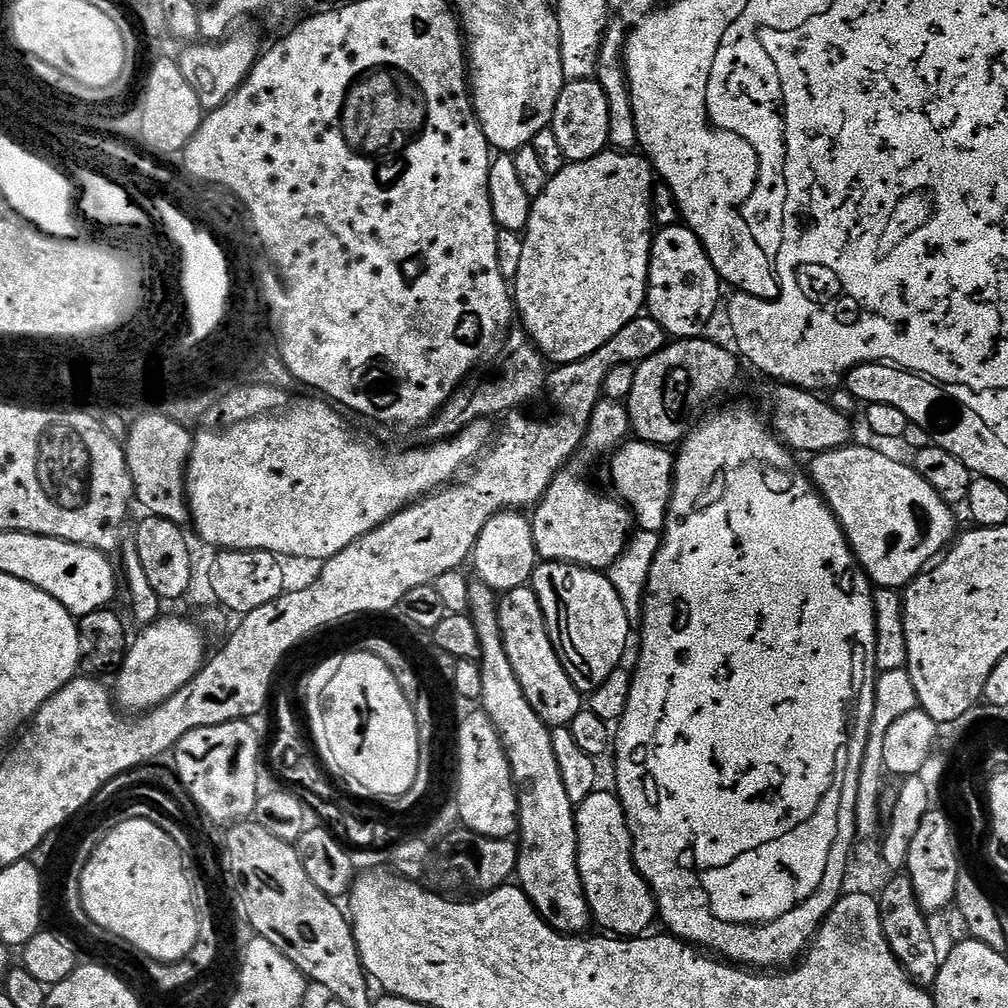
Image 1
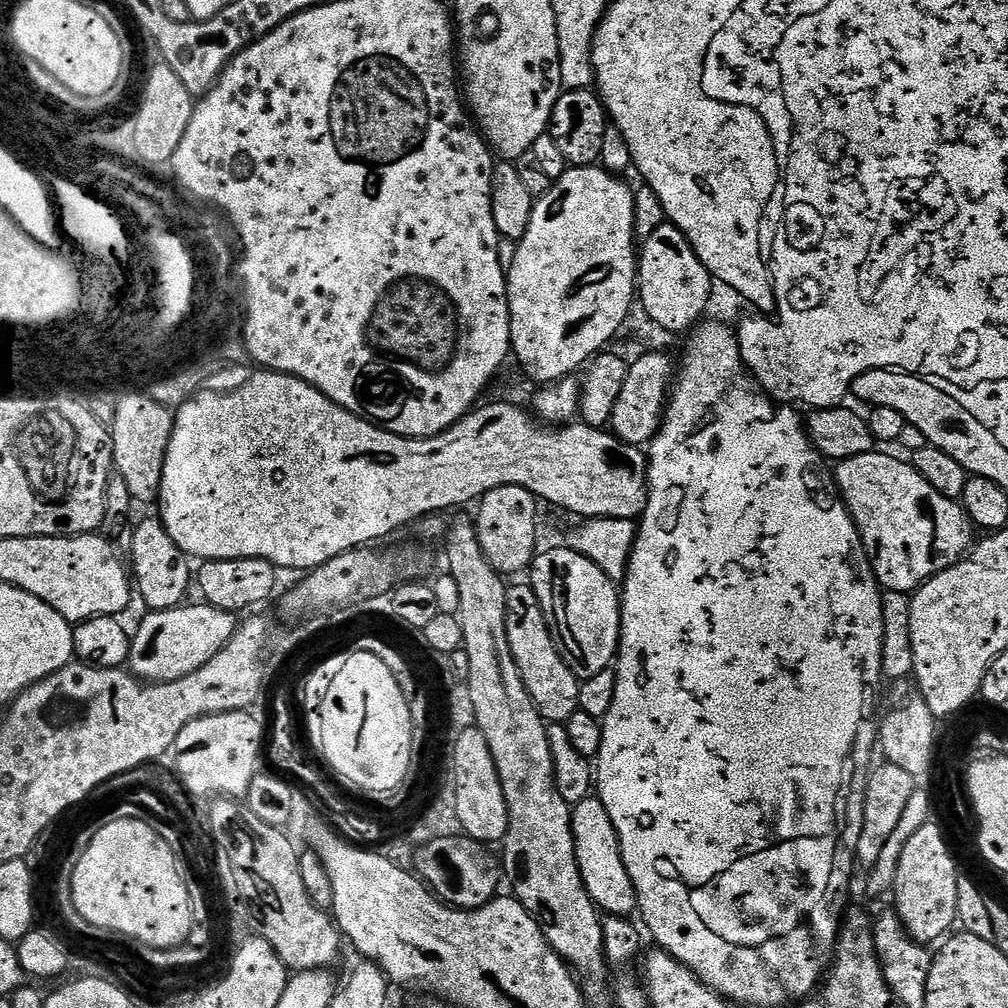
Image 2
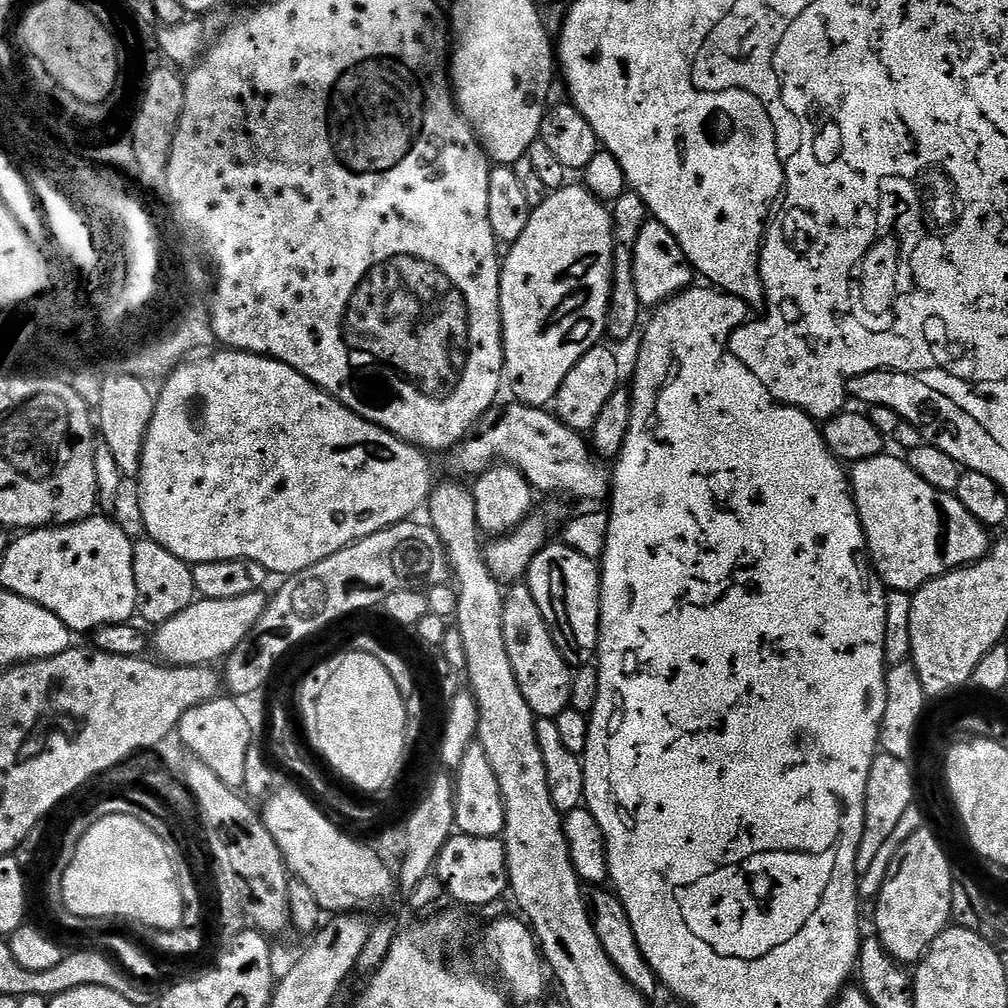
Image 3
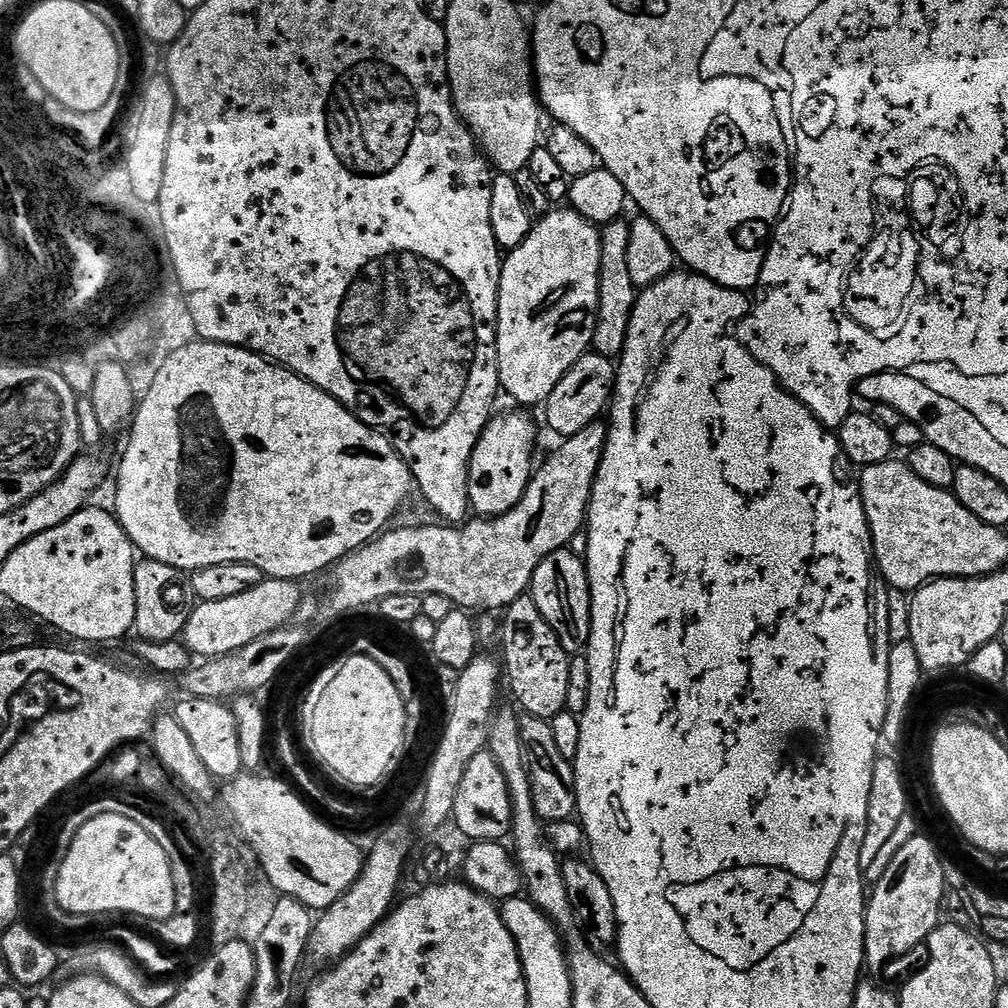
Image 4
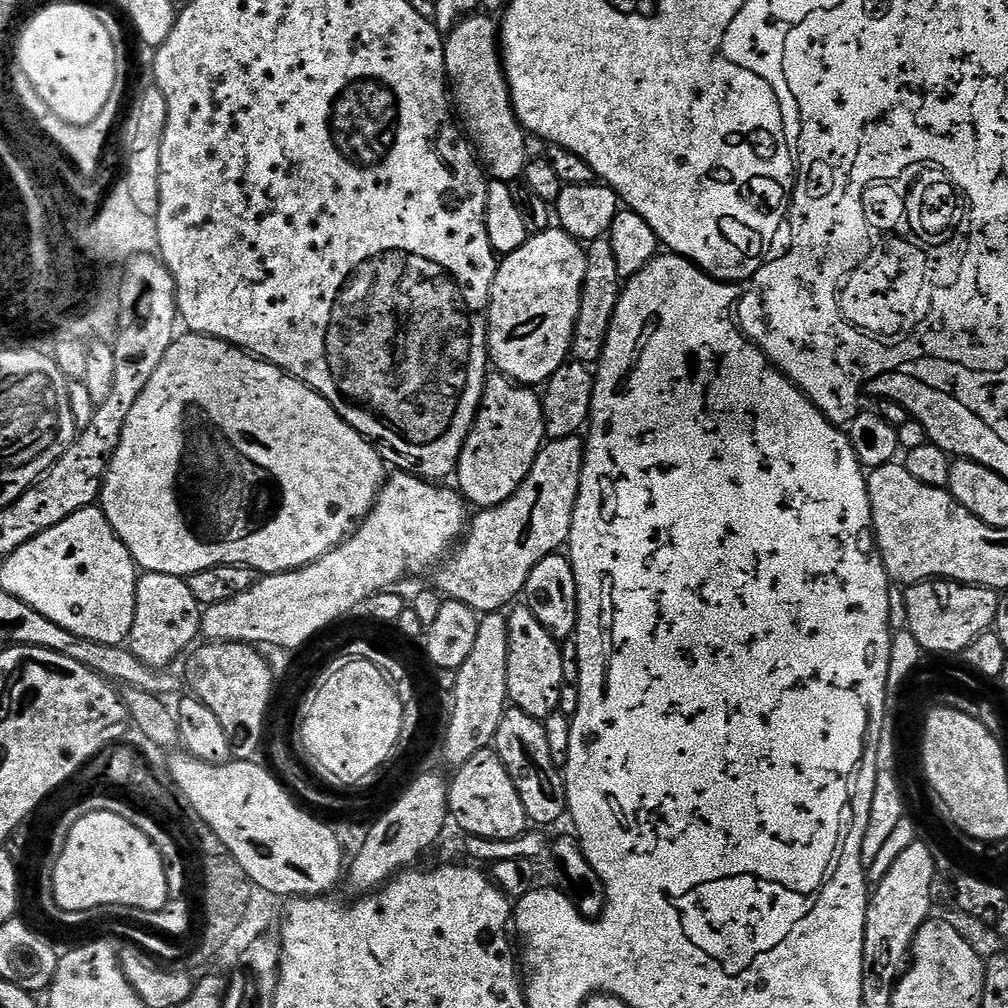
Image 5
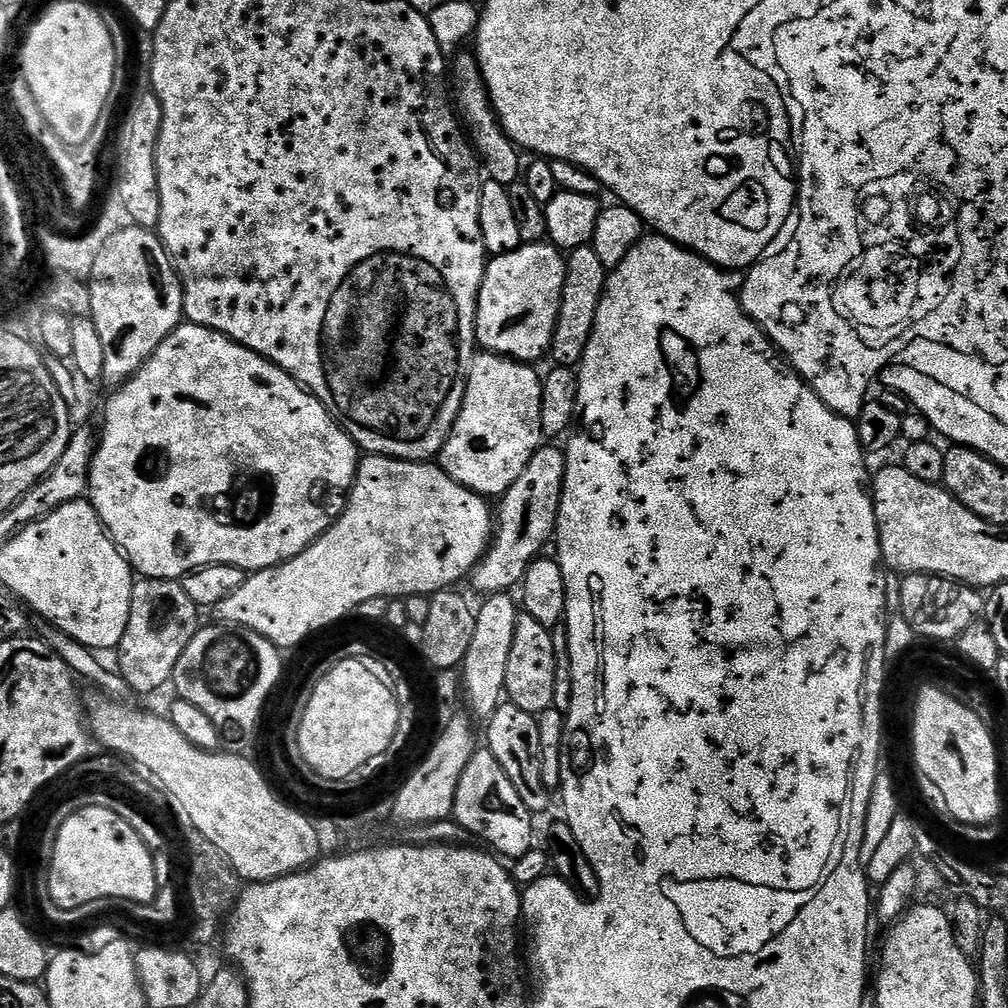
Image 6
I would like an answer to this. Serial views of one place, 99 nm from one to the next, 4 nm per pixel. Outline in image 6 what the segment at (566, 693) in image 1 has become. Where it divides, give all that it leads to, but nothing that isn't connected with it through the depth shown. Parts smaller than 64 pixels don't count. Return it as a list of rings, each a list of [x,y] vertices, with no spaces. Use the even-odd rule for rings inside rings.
[[[521,611],[511,643],[510,658],[507,659],[506,680],[503,695],[507,703],[526,710],[526,714],[537,717],[552,707],[554,702],[554,638],[552,629],[542,626],[530,614]]]

